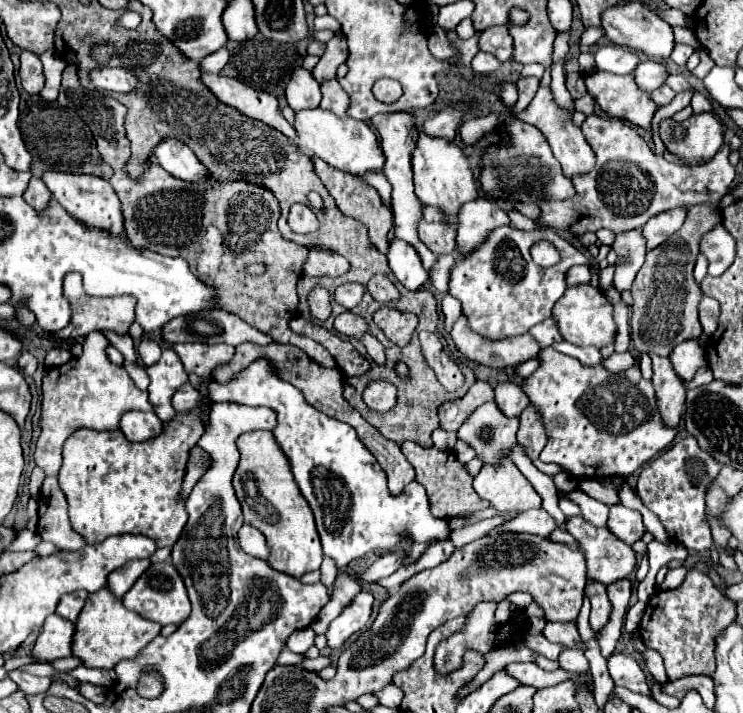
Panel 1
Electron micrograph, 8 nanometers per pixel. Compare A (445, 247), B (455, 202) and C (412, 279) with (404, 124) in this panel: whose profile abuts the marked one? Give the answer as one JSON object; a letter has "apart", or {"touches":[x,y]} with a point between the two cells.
{"A":{"touches":[422,241]},"B":{"touches":[413,173]},"C":{"touches":[416,252]}}

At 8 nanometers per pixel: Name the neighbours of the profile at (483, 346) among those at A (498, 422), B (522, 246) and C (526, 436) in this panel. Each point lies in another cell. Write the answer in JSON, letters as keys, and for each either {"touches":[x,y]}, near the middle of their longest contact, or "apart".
{"A":"apart","B":{"touches":[485,337]},"C":"apart"}

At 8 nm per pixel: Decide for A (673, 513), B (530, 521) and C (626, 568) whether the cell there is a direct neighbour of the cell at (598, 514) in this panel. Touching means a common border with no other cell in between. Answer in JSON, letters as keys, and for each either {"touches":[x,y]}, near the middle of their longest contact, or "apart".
{"A":"apart","B":"apart","C":{"touches":[590,522]}}

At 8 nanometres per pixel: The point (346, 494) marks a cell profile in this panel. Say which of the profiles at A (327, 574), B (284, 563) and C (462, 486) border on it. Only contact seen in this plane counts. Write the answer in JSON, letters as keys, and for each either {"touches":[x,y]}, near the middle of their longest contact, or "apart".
{"A":{"touches":[332,560]},"B":{"touches":[299,491]},"C":{"touches":[428,502]}}

